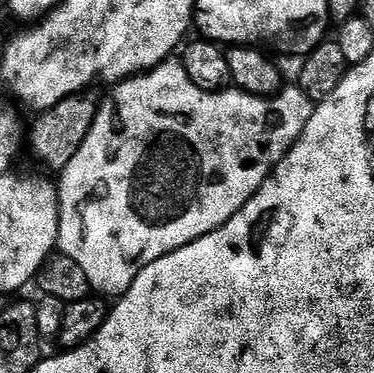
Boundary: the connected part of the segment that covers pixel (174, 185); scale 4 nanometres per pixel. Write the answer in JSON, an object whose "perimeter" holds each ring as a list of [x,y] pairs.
{"perimeter":[[[172,58],[164,60],[150,72],[140,72],[122,82],[116,83],[111,92],[111,97],[105,99],[99,105],[99,113],[85,138],[81,142],[81,150],[73,154],[73,162],[65,166],[65,170],[58,177],[59,189],[59,242],[58,251],[64,252],[89,278],[89,286],[92,293],[103,298],[118,298],[126,294],[129,286],[157,258],[165,258],[173,250],[181,250],[189,246],[193,241],[199,240],[205,234],[217,230],[233,214],[237,214],[257,194],[257,190],[271,177],[271,171],[283,161],[283,156],[297,142],[297,138],[305,130],[313,111],[313,102],[297,86],[284,86],[275,96],[254,96],[248,92],[238,90],[224,90],[222,92],[206,92],[197,86],[189,78],[182,59]]]}

